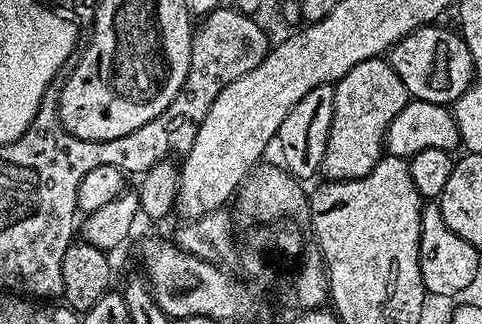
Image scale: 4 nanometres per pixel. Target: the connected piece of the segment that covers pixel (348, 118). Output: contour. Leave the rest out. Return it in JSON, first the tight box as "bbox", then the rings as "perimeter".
{"bbox":[321,58,407,180],"perimeter":[[[375,58],[352,66],[352,70],[334,84],[332,130],[328,130],[321,175],[326,180],[355,180],[367,176],[372,166],[382,159],[388,126],[392,118],[404,110],[407,99],[404,82],[400,82],[400,74],[392,70],[389,59]]]}

